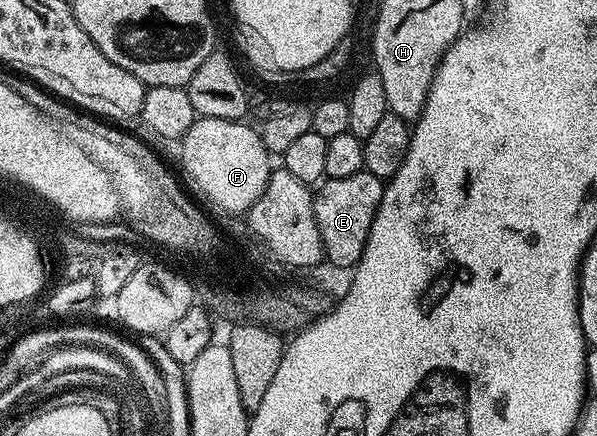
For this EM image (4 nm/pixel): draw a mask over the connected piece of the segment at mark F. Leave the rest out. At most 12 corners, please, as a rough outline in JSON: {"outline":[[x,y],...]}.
{"outline":[[199,117],[183,169],[217,208],[240,215],[273,172],[260,130]]}

